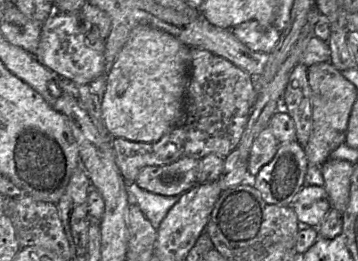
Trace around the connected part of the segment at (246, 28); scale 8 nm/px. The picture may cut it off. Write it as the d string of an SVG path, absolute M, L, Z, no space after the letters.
M256 20L239 24L232 29L235 37L249 49L269 54L277 45L281 31L275 25L264 27Z

